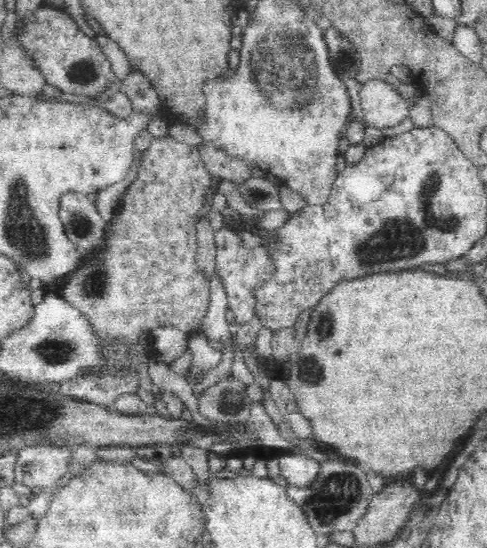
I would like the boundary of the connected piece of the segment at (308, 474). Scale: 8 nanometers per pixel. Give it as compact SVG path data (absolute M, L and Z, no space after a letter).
M287 455L278 460L280 465L280 475L282 475L289 486L307 489L310 488L320 472L319 462L304 456Z

